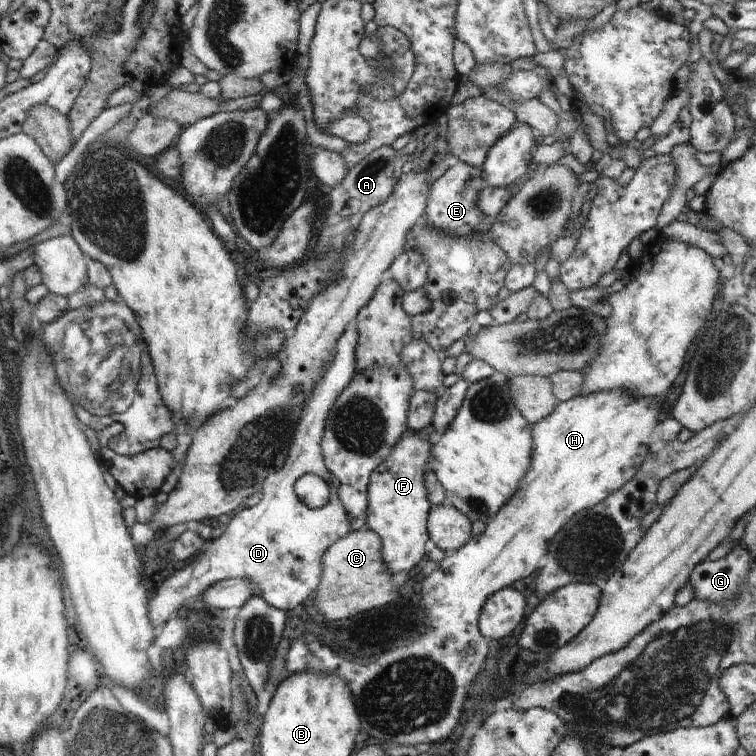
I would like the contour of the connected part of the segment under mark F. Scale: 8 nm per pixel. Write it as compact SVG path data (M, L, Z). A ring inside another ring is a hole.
M408 429L398 439L398 442L393 444L388 458L382 464L379 464L378 468L375 468L367 486L368 510L366 528L371 528L381 538L383 544L382 556L392 576L402 572L402 570L410 572L419 564L420 560L427 559L430 547L427 520L433 505L427 497L424 477L425 470L428 469L433 439L428 438L424 430L413 431Z

